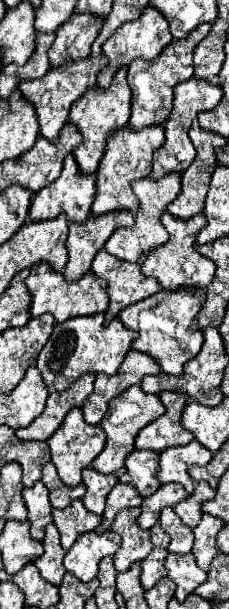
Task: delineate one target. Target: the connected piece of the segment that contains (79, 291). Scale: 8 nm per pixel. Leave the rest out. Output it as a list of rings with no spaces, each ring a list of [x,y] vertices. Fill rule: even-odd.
[[[35,263],[27,277],[27,287],[33,295],[31,315],[39,317],[43,313],[51,313],[57,321],[67,321],[77,315],[95,315],[103,313],[109,307],[107,297],[107,281],[97,277],[95,273],[87,273],[77,281],[65,281],[63,273],[51,269],[49,263]]]

